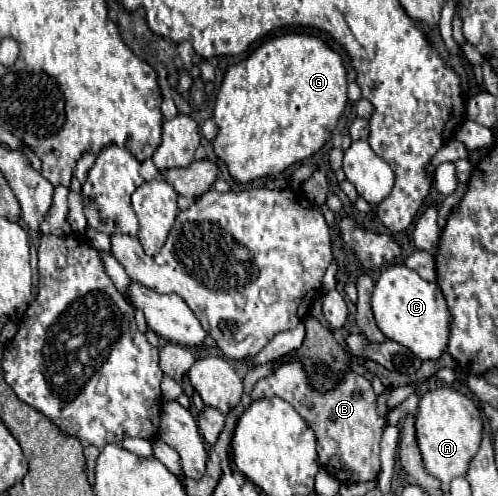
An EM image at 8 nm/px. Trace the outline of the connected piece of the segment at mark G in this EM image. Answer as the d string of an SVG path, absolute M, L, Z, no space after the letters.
M283 33L271 37L225 73L213 111L213 121L219 125L213 151L225 161L231 177L239 183L277 175L311 157L327 143L347 107L347 101L347 71L343 59L325 39L307 33Z

